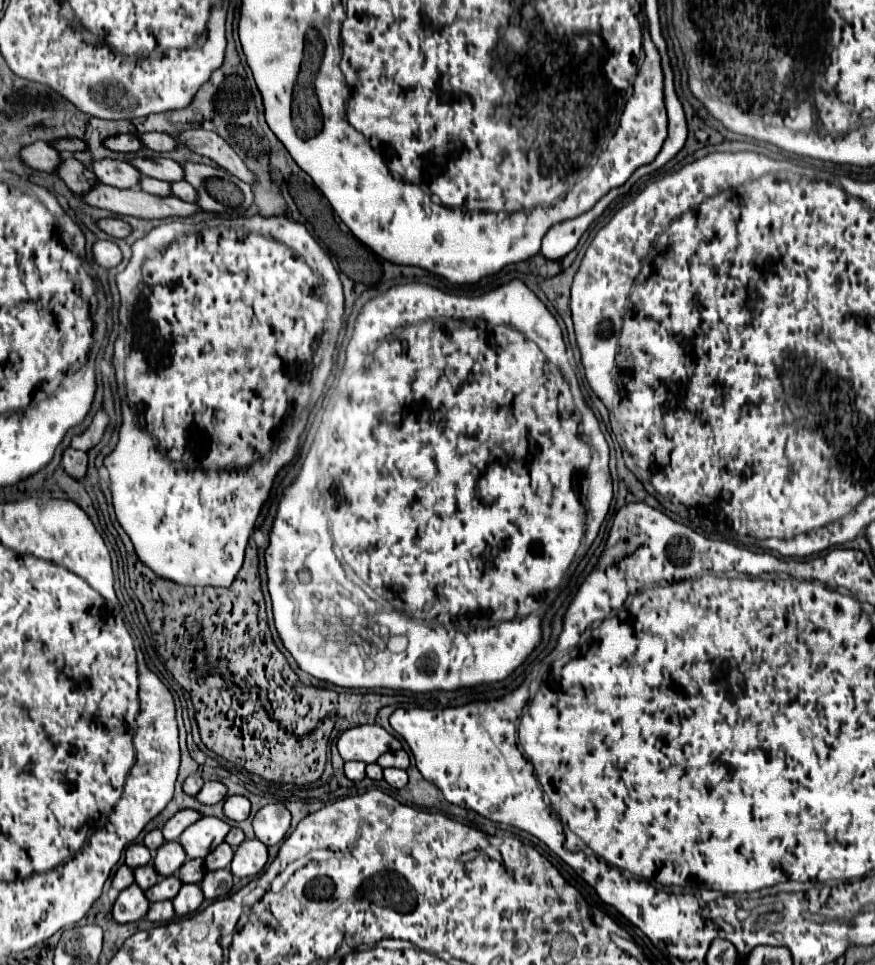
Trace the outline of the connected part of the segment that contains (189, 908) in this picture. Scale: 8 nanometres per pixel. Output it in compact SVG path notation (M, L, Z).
M184 884L180 892L176 894L176 898L172 900L176 916L186 916L186 914L196 912L202 902L204 902L204 896L198 884Z

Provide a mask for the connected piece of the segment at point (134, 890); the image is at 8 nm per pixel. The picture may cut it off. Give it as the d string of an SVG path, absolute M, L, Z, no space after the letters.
M132 884L124 892L120 892L120 896L114 904L112 916L118 924L136 922L136 920L146 916L148 906L150 906L150 902L144 898L144 892L136 884Z

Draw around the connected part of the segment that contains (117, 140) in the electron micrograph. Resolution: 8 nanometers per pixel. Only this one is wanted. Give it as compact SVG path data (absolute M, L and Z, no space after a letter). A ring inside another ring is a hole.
M118 134L118 136L110 136L102 142L106 148L114 150L114 152L136 152L142 148L140 140L136 138L136 134Z

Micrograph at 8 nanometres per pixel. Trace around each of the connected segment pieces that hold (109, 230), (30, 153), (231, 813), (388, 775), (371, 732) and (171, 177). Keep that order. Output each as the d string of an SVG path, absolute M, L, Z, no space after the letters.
M102 218L96 224L102 232L106 232L108 236L114 236L114 238L126 238L130 234L130 226L126 222L122 222L120 218Z
M32 142L20 150L20 160L38 172L54 172L60 154L48 142Z
M228 796L224 802L224 814L234 822L246 820L250 814L250 800L244 796Z
M386 768L386 770L384 770L384 780L386 780L392 788L404 788L406 782L408 782L408 774L406 774L406 770Z
M364 724L346 730L336 744L340 756L344 762L358 760L364 764L376 762L384 752L390 750L400 750L402 744L398 738L388 734L382 726L378 724Z
M156 156L156 158L132 158L128 160L140 174L156 178L156 180L166 180L166 182L176 182L182 180L182 168L178 162Z

